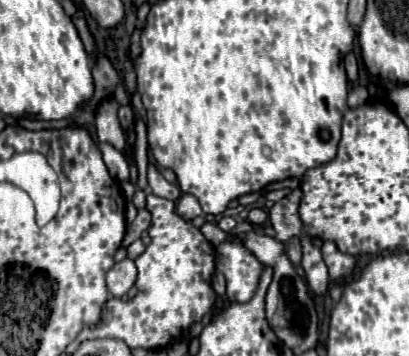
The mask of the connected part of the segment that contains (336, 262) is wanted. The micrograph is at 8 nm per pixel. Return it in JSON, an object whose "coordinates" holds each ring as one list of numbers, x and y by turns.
{"coordinates":[[324,242,322,244,322,256,324,256,326,264,328,264,332,280,348,276,350,270,354,268,354,262,356,262,354,256,346,256,346,254,338,252,338,248,336,248,334,242]]}

